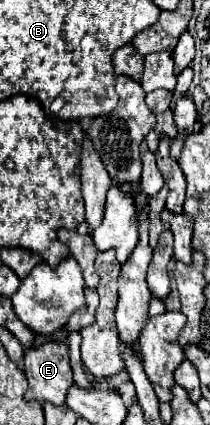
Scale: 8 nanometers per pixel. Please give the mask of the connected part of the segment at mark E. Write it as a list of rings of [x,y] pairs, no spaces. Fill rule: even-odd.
[[[44,343],[40,347],[26,349],[24,373],[28,377],[28,401],[36,399],[40,403],[50,401],[54,405],[62,405],[68,387],[74,383],[68,359],[68,345]]]

